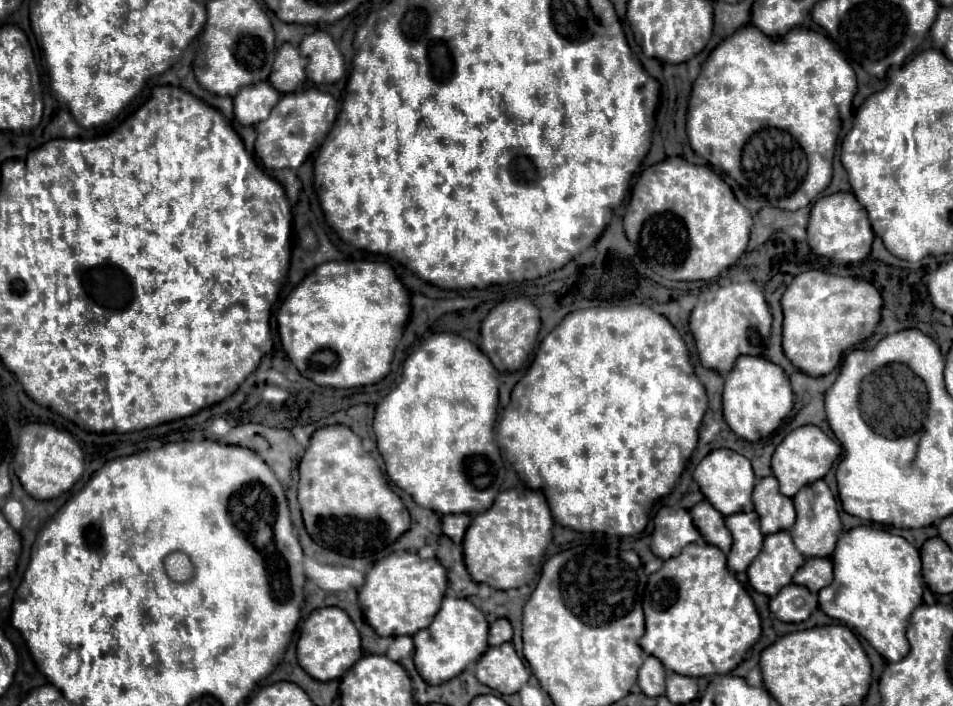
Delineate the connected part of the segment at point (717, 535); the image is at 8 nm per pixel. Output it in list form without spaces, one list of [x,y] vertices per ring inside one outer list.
[[[702,500],[698,502],[692,510],[692,520],[694,520],[694,526],[698,528],[698,532],[702,534],[702,538],[708,542],[708,544],[714,544],[718,546],[722,552],[730,552],[730,532],[724,524],[724,516],[714,510],[714,506],[708,502],[708,500]]]

